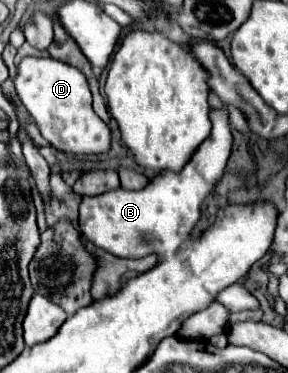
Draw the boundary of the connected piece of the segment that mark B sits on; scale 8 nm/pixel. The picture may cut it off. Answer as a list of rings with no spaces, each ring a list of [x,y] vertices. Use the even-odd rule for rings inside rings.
[[[212,111],[212,133],[200,143],[190,161],[180,171],[160,171],[144,189],[126,191],[122,187],[94,195],[82,197],[78,227],[86,241],[102,251],[108,251],[122,259],[142,259],[156,253],[158,257],[168,257],[182,249],[200,221],[202,203],[212,195],[214,187],[224,175],[226,161],[230,157],[232,133],[226,111]]]

